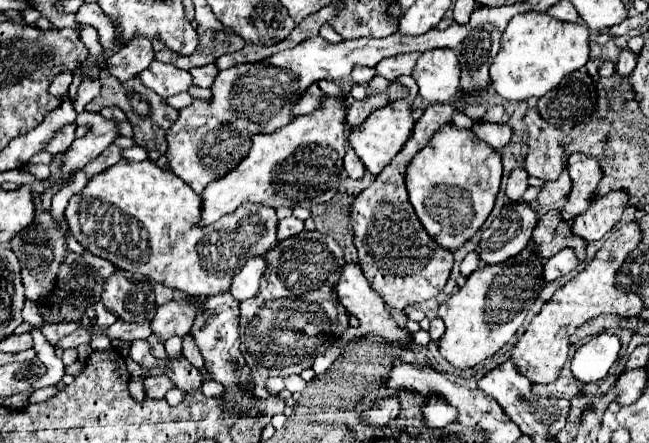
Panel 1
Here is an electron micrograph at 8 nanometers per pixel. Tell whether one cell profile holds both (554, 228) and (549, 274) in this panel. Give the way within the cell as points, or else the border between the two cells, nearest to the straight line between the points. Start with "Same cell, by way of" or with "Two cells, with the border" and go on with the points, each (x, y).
Two cells, with the border (544, 261), (550, 260), (553, 256), (555, 256), (555, 254), (561, 252), (561, 250), (571, 249), (575, 253), (575, 256), (580, 260), (580, 263)

